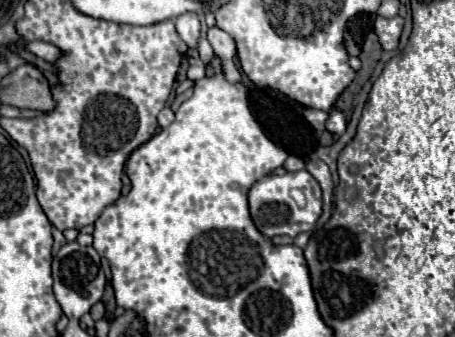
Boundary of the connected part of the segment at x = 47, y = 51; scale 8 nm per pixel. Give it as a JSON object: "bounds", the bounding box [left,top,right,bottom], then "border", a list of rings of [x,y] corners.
{"bounds":[26,41,60,63],"border":[[[30,41],[30,43],[26,43],[26,49],[32,55],[36,55],[36,57],[40,57],[44,61],[50,61],[50,63],[60,57],[60,49],[50,45],[50,43],[44,43],[44,41]]]}

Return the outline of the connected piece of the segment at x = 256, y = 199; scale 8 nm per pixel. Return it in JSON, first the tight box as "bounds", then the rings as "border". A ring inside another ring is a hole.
{"bounds":[248,171,322,239],"border":[[[308,171],[272,175],[256,181],[248,191],[248,203],[250,217],[256,229],[268,239],[272,239],[274,235],[296,237],[298,233],[312,231],[322,215],[322,191]]]}

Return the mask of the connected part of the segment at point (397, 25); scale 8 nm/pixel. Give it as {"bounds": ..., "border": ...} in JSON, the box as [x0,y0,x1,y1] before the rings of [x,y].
{"bounds":[374,17,404,51],"border":[[[376,17],[374,31],[376,31],[376,35],[378,35],[380,45],[382,45],[384,51],[392,51],[392,49],[398,47],[402,25],[404,25],[404,19],[402,17],[392,17],[392,19]]]}

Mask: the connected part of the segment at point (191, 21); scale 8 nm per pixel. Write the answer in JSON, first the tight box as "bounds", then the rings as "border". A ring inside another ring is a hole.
{"bounds":[174,13,200,47],"border":[[[184,13],[174,19],[176,21],[176,31],[178,35],[186,41],[188,47],[196,47],[198,37],[200,37],[200,21],[196,13]]]}

